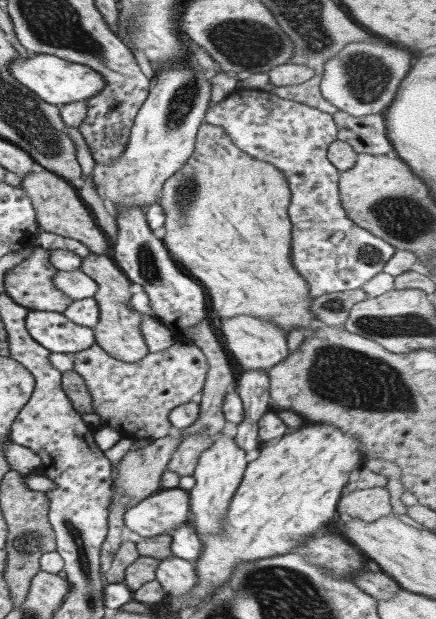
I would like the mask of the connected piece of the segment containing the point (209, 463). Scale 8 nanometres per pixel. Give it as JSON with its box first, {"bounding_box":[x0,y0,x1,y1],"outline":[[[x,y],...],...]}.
{"bounding_box":[189,432,248,535],"outline":[[[223,432],[213,437],[213,443],[200,455],[193,477],[195,485],[189,490],[191,525],[200,535],[218,535],[222,531],[224,515],[236,489],[240,486],[248,461],[245,450],[242,450],[234,438],[229,438]]]}

